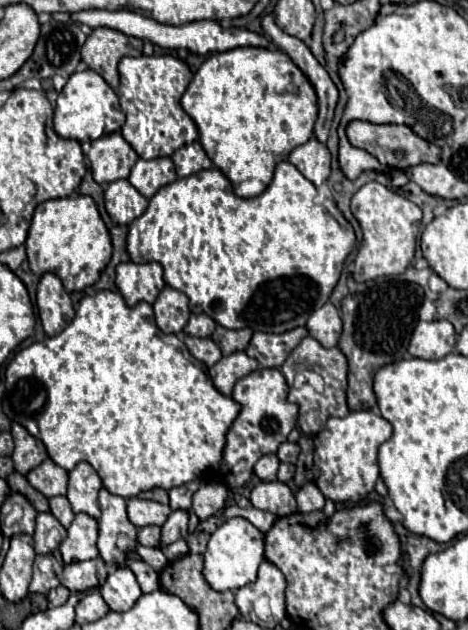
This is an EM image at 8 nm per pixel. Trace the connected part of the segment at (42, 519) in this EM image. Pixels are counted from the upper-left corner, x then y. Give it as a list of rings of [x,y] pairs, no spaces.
[[[50,512],[36,516],[36,532],[34,532],[34,540],[36,540],[36,546],[34,548],[36,548],[36,554],[48,554],[50,552],[46,548],[44,540],[46,540],[48,530],[52,530],[52,528],[58,528],[62,532],[62,536],[64,536],[64,528],[60,526],[60,522]]]

